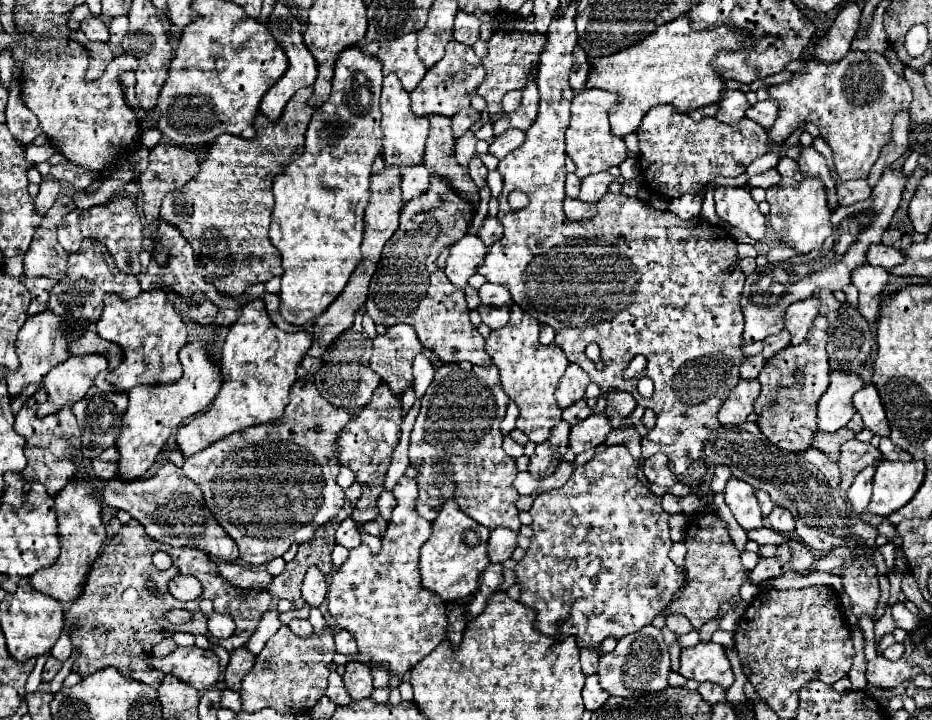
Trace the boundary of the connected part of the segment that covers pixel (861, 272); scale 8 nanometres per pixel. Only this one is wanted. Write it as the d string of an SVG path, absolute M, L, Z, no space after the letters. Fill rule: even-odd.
M869 264L857 268L851 276L851 282L859 290L859 312L865 316L869 324L873 324L879 318L883 296L899 292L903 286L911 284L909 278L889 276L883 268L873 268Z

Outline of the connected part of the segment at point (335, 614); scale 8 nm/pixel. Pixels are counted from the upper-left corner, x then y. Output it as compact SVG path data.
M399 478L393 494L399 502L392 512L391 522L387 525L387 532L383 536L383 548L379 554L371 554L371 550L361 544L359 548L349 550L347 562L341 566L339 572L331 576L331 586L327 594L327 606L329 614L339 630L349 630L357 644L359 654L365 660L371 660L371 664L389 664L389 672L403 676L407 674L419 660L423 660L441 640L445 638L445 626L447 626L447 614L445 604L435 592L423 588L421 574L419 574L419 550L431 536L431 522L421 518L413 504L417 500L417 482L413 478Z

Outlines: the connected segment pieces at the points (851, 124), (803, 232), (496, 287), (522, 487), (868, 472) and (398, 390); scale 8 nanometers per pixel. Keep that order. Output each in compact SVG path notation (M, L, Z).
M849 50L839 62L825 64L803 54L805 66L791 80L769 86L769 98L779 104L779 114L769 134L769 150L753 160L749 176L767 172L777 166L779 146L797 130L797 126L813 122L819 126L821 138L829 144L835 158L839 180L867 178L879 152L891 142L893 118L911 104L911 88L903 76L895 74L887 58L879 52Z
M803 178L795 188L769 188L767 202L771 206L769 224L775 230L779 242L793 248L795 254L809 254L811 250L821 248L825 238L831 234L831 210L827 208L823 182L817 178Z
M483 284L479 288L479 296L481 296L481 302L487 304L487 306L509 306L511 304L511 296L509 292L501 286L501 284Z
M519 472L515 478L517 480L513 482L513 486L517 488L517 494L533 494L539 484L539 480L533 478L529 472Z
M871 464L867 466L863 472L859 472L853 480L853 486L849 488L849 502L851 502L851 508L855 512L865 512L867 510L867 504L871 500L871 482L873 482L873 474L875 474L875 468L877 464Z
M409 324L389 326L385 334L373 338L371 370L383 378L395 396L401 396L409 386L413 386L411 364L413 358L423 352L415 330Z

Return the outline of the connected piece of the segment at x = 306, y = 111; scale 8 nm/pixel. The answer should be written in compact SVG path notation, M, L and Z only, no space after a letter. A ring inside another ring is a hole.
M311 88L299 90L277 122L259 114L257 136L253 140L219 136L211 146L207 160L201 162L195 180L171 192L161 204L159 218L173 224L191 244L197 260L197 274L225 296L239 296L251 284L283 276L279 252L271 246L267 232L273 204L271 184L273 176L285 172L285 160L297 158L303 152L305 130L315 112L307 104L311 94Z

